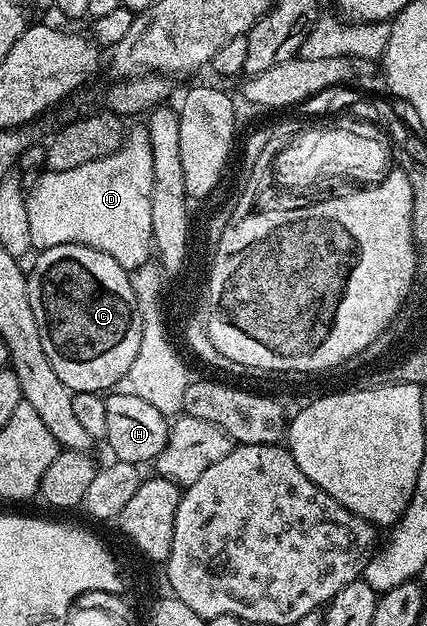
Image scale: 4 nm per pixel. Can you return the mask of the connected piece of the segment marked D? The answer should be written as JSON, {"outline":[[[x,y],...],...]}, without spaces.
{"outline":[[[140,126],[127,133],[124,143],[108,156],[88,161],[62,173],[45,171],[40,181],[26,192],[26,219],[30,226],[33,249],[43,250],[63,244],[85,244],[99,252],[110,254],[114,262],[126,269],[142,266],[154,252],[150,226],[150,194],[154,186],[154,157],[147,127]]]}

